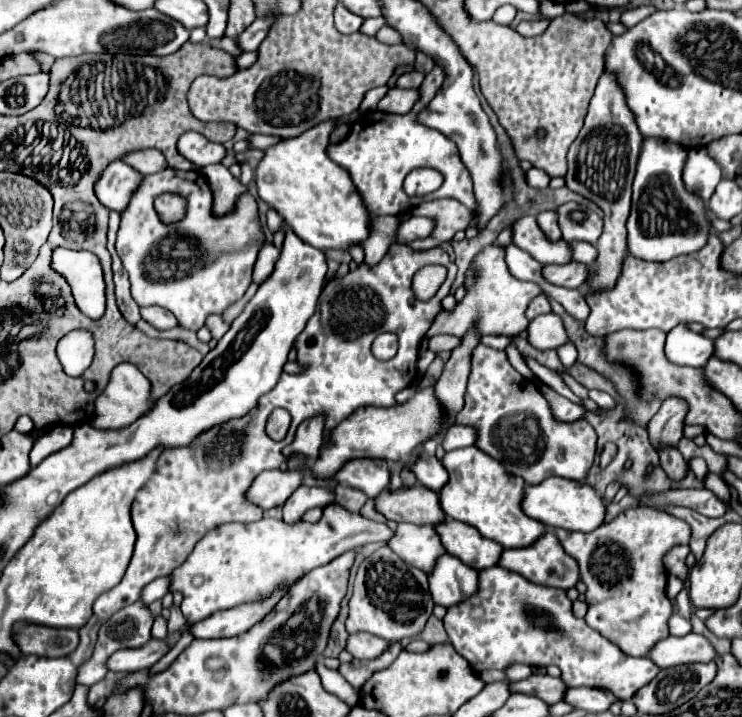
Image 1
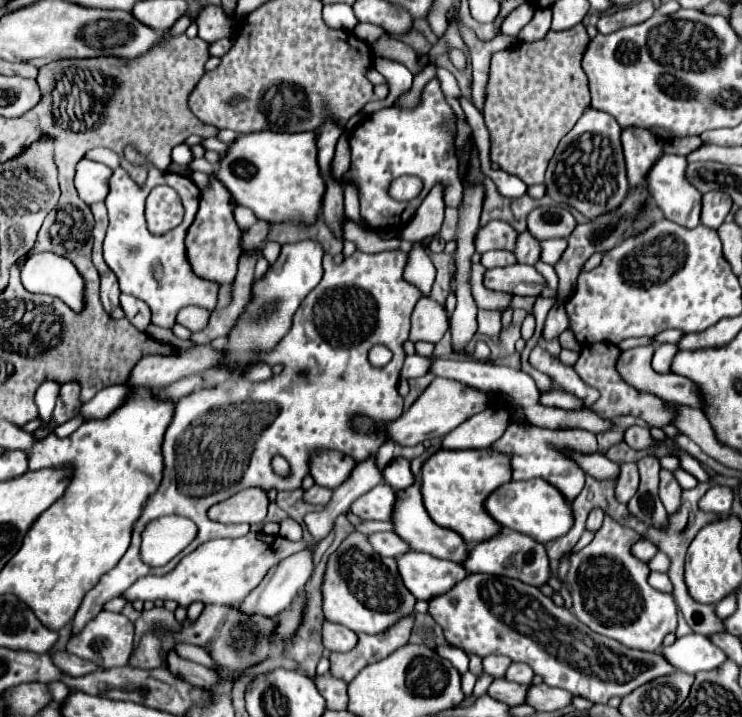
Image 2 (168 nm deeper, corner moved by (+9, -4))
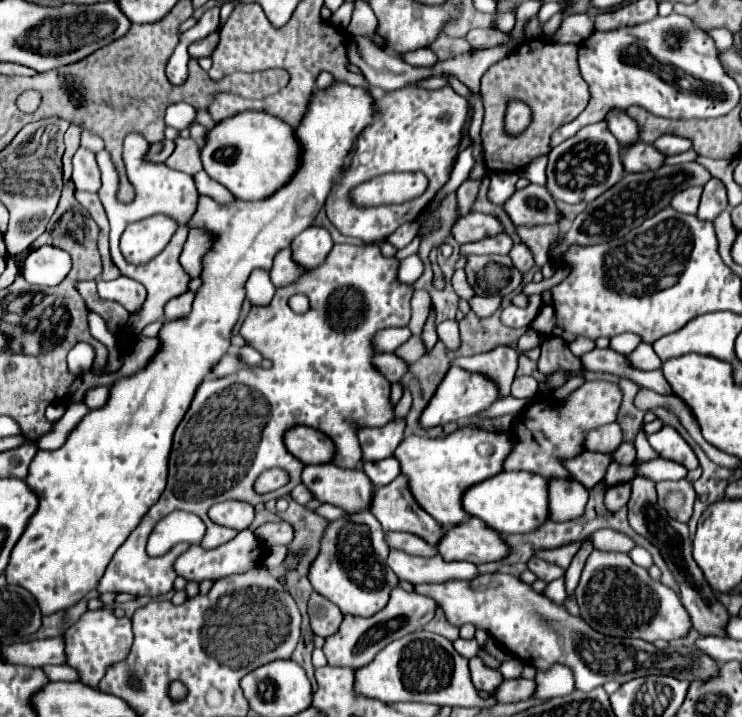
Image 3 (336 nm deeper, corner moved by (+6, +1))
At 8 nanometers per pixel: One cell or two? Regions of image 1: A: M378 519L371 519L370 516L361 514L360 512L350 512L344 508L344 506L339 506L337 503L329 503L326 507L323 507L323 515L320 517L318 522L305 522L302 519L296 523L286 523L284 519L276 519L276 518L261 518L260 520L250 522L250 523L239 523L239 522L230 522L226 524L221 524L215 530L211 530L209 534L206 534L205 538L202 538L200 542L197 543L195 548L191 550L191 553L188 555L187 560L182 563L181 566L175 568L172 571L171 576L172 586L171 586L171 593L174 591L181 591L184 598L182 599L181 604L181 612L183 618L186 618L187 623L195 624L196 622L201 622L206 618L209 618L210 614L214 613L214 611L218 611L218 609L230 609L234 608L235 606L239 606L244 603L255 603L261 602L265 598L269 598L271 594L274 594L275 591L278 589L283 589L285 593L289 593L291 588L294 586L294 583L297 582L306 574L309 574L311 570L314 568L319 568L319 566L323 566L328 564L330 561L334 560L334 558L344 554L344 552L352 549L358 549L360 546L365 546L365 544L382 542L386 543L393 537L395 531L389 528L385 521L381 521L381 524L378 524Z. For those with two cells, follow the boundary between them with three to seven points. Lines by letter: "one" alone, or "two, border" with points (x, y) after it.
A: one

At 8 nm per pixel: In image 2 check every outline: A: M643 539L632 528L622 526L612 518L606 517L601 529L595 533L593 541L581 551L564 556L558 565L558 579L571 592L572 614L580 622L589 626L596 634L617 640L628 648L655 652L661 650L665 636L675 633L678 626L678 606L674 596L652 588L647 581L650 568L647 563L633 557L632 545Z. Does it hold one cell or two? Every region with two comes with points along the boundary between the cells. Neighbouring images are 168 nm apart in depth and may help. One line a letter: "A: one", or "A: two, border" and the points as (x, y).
A: one

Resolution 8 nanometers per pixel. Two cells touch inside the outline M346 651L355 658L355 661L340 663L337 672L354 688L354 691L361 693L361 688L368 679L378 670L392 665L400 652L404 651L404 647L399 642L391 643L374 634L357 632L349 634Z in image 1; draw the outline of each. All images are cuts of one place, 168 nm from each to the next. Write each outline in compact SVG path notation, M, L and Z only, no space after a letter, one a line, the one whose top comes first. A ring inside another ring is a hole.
M357 632L356 634L349 634L346 651L357 661L370 661L379 658L381 654L386 652L387 648L390 648L390 645L391 642L374 636L374 634Z
M391 643L390 648L387 648L386 652L381 654L379 658L375 660L361 660L352 661L352 663L340 663L340 667L337 668L337 672L341 677L344 677L346 683L348 683L354 691L361 693L361 688L371 678L375 672L387 668L392 665L392 662L396 660L396 657L400 655L400 652L404 651L401 643Z

